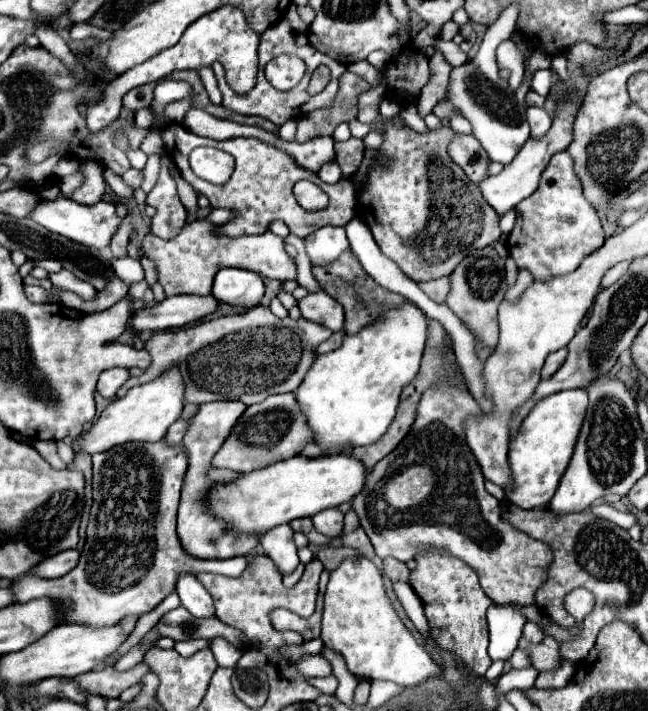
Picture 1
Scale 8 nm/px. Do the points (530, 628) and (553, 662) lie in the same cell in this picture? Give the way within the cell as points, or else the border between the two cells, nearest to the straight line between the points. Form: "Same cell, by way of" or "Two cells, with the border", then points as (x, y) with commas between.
Two cells, with the border (522, 637), (525, 637), (529, 644), (539, 645), (545, 639), (546, 635)

